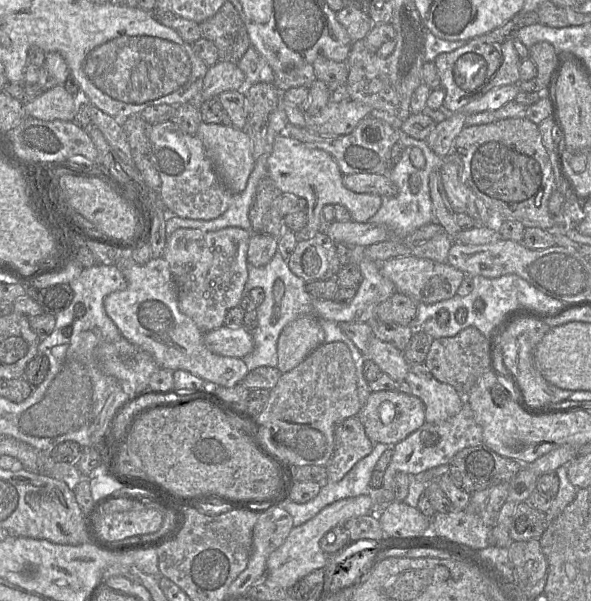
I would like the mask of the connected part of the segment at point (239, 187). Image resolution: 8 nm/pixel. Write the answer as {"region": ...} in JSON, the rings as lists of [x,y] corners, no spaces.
{"region":[[[201,122],[196,136],[202,141],[207,158],[226,188],[232,194],[244,191],[255,162],[248,134],[243,129],[238,129],[233,125]]]}

